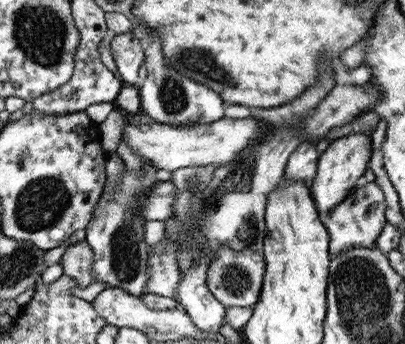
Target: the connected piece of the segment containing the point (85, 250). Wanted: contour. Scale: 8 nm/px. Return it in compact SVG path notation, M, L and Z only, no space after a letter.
M85 239L71 244L60 261L63 275L74 278L80 288L86 288L94 282L91 270L93 263L93 249Z

